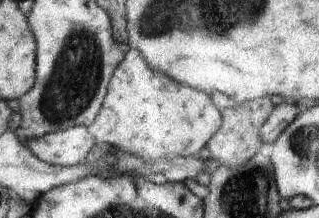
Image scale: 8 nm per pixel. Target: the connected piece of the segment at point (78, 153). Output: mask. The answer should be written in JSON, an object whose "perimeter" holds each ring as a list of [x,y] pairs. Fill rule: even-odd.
{"perimeter":[[[73,126],[38,138],[29,138],[26,145],[41,161],[54,166],[77,166],[83,163],[95,144],[85,126]]]}

